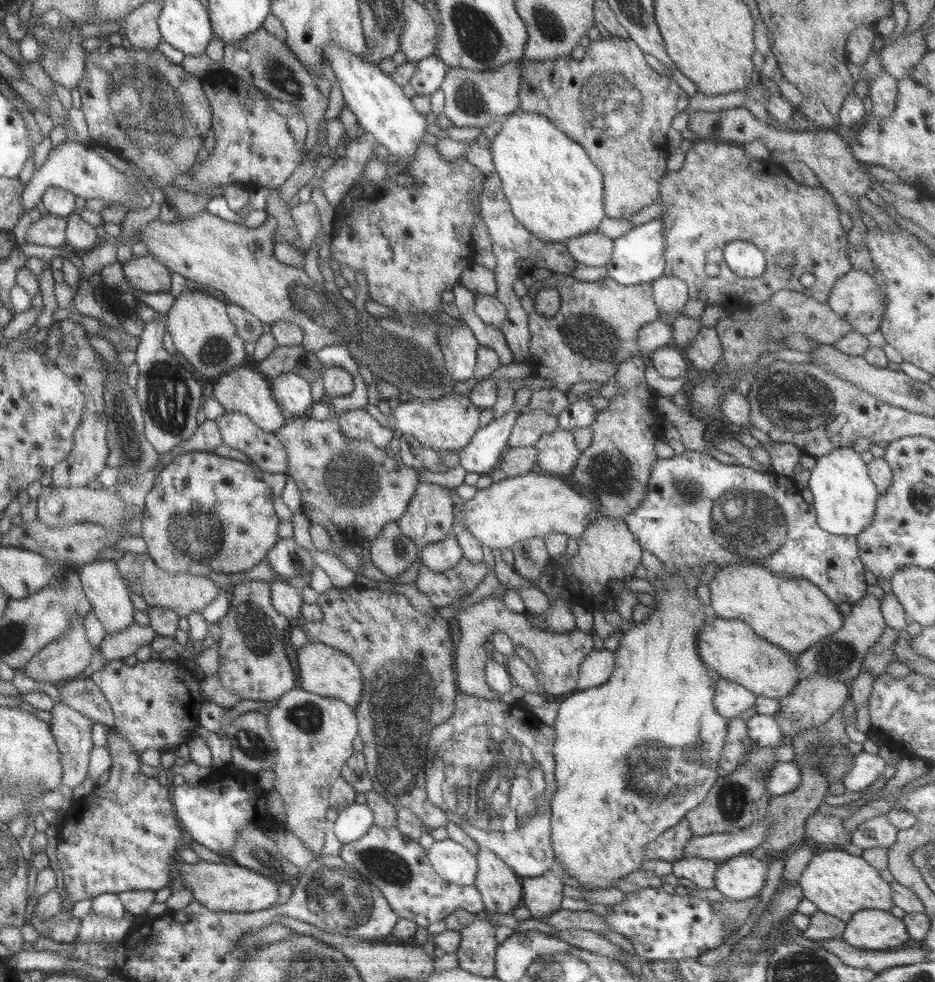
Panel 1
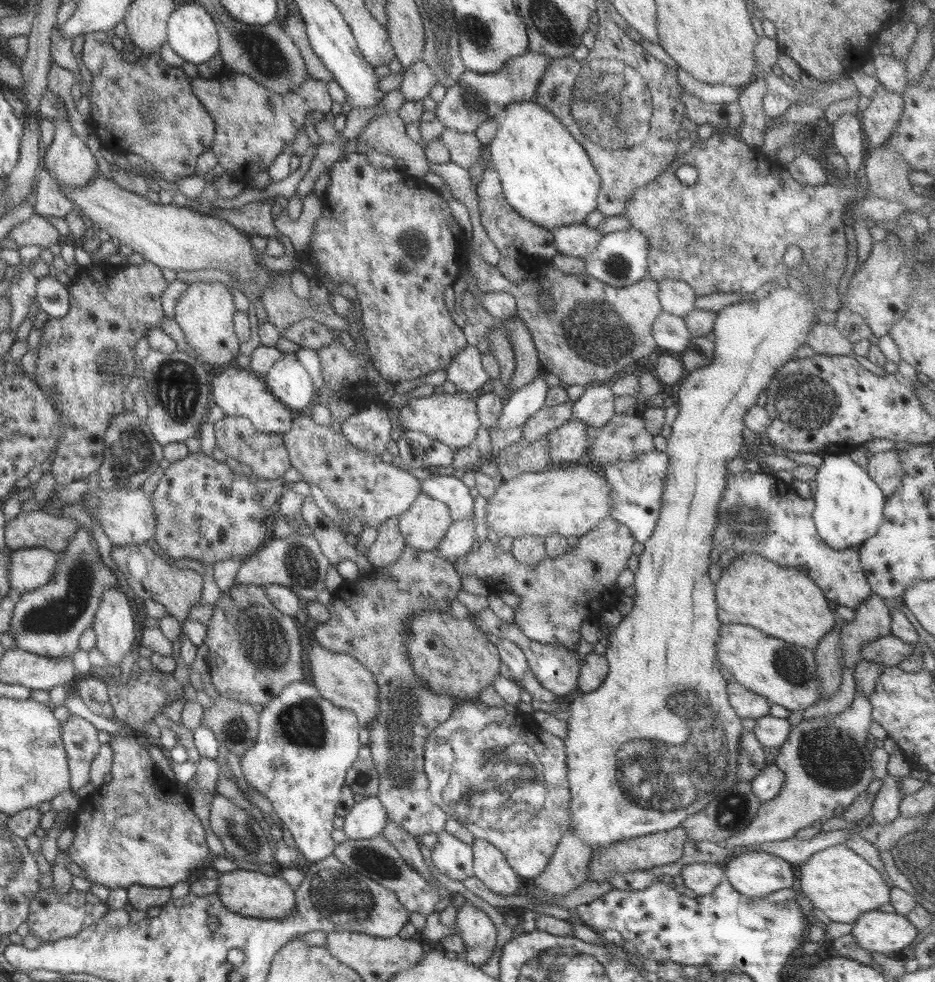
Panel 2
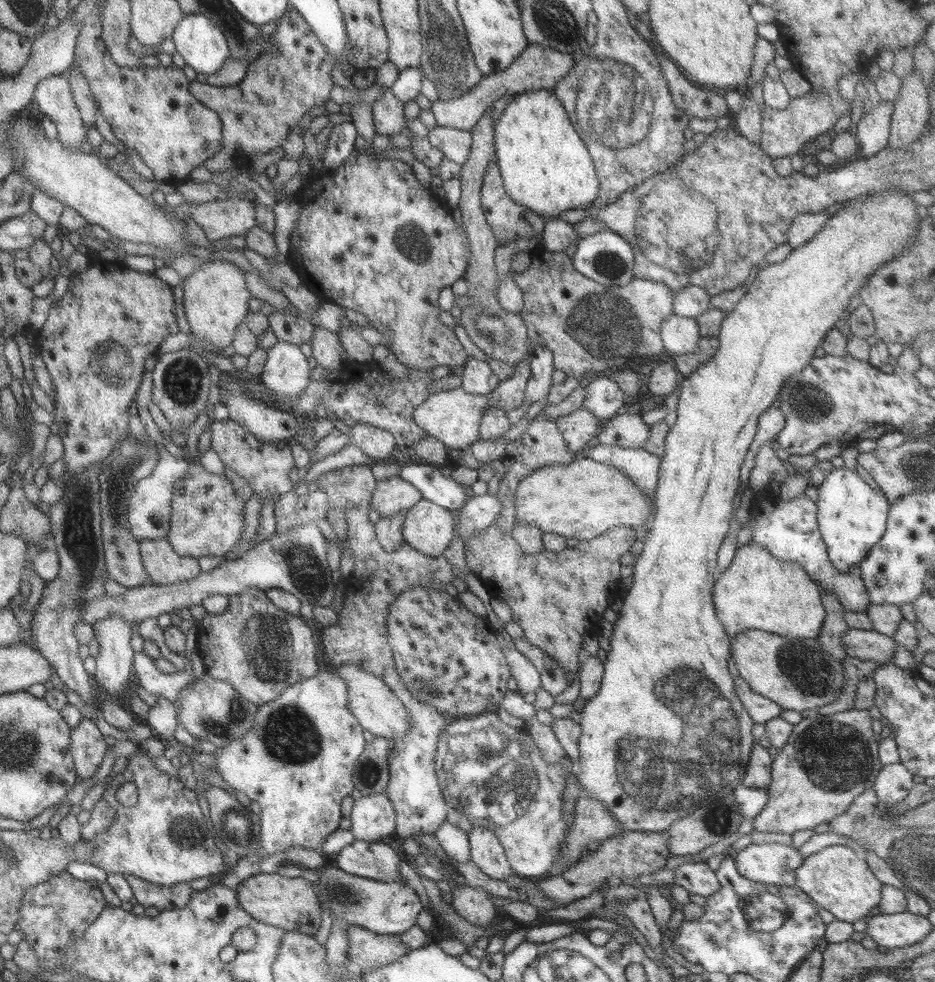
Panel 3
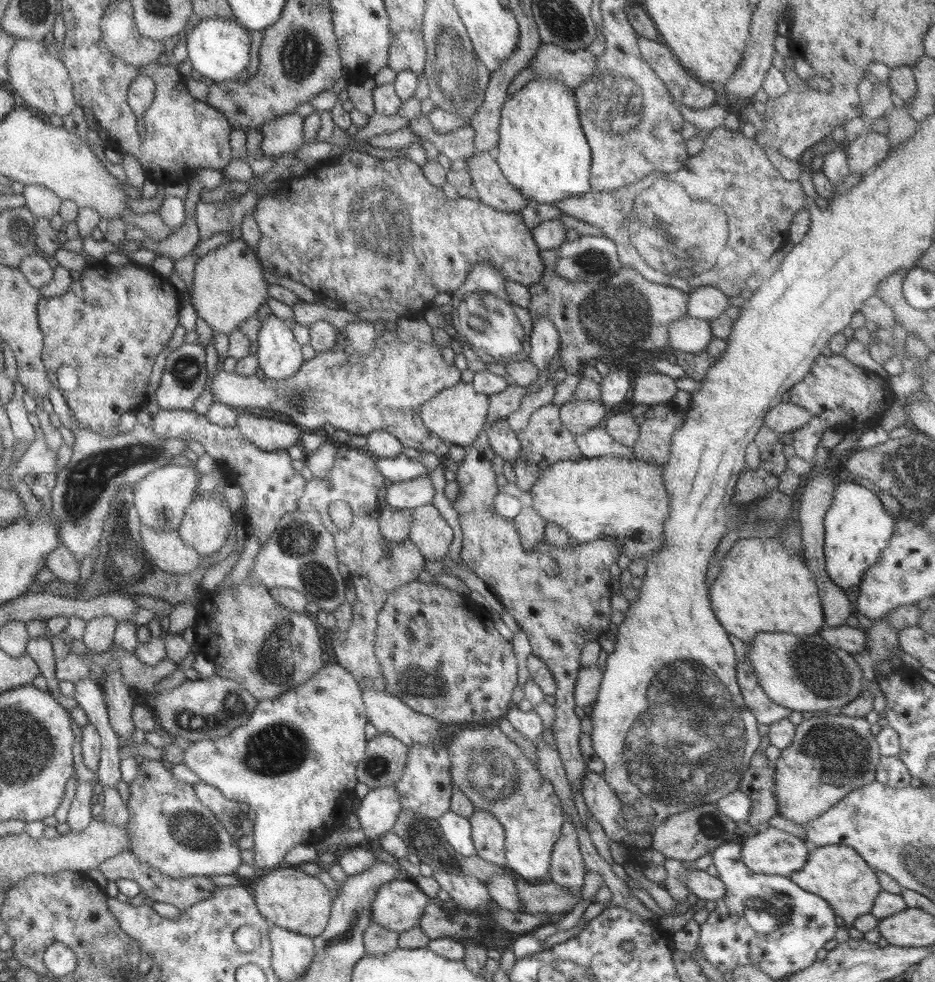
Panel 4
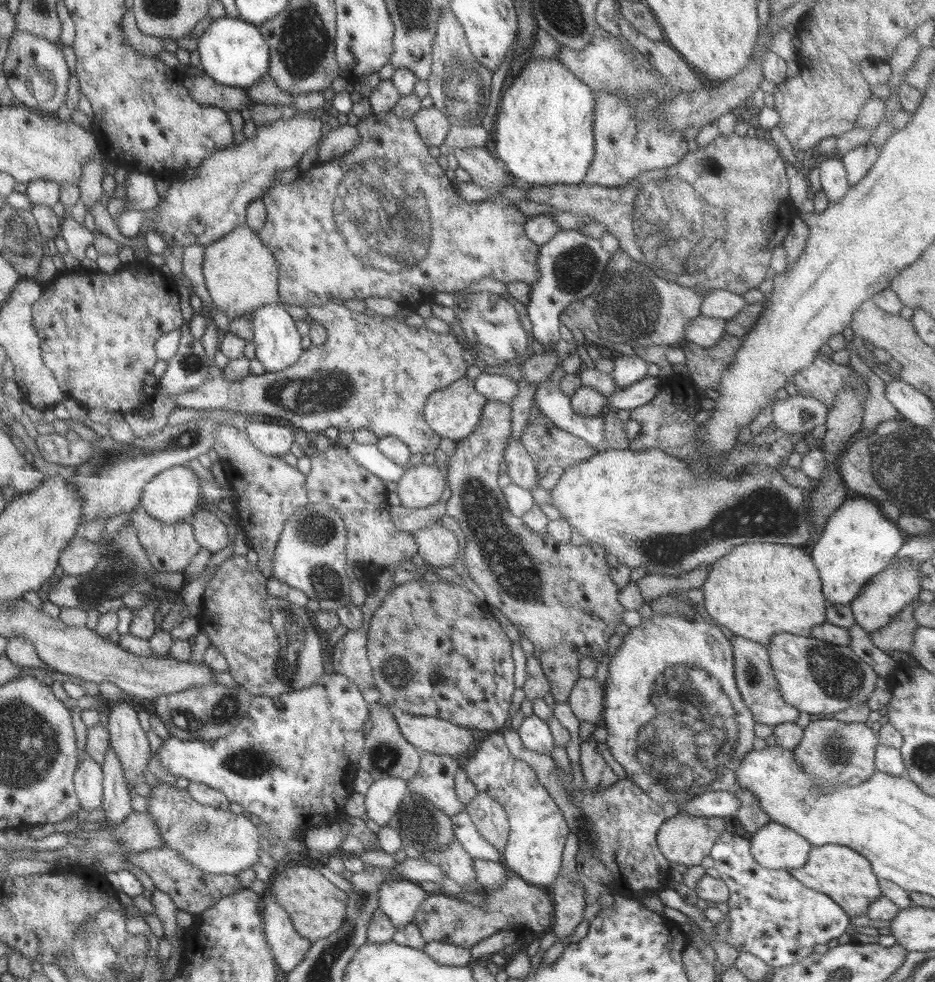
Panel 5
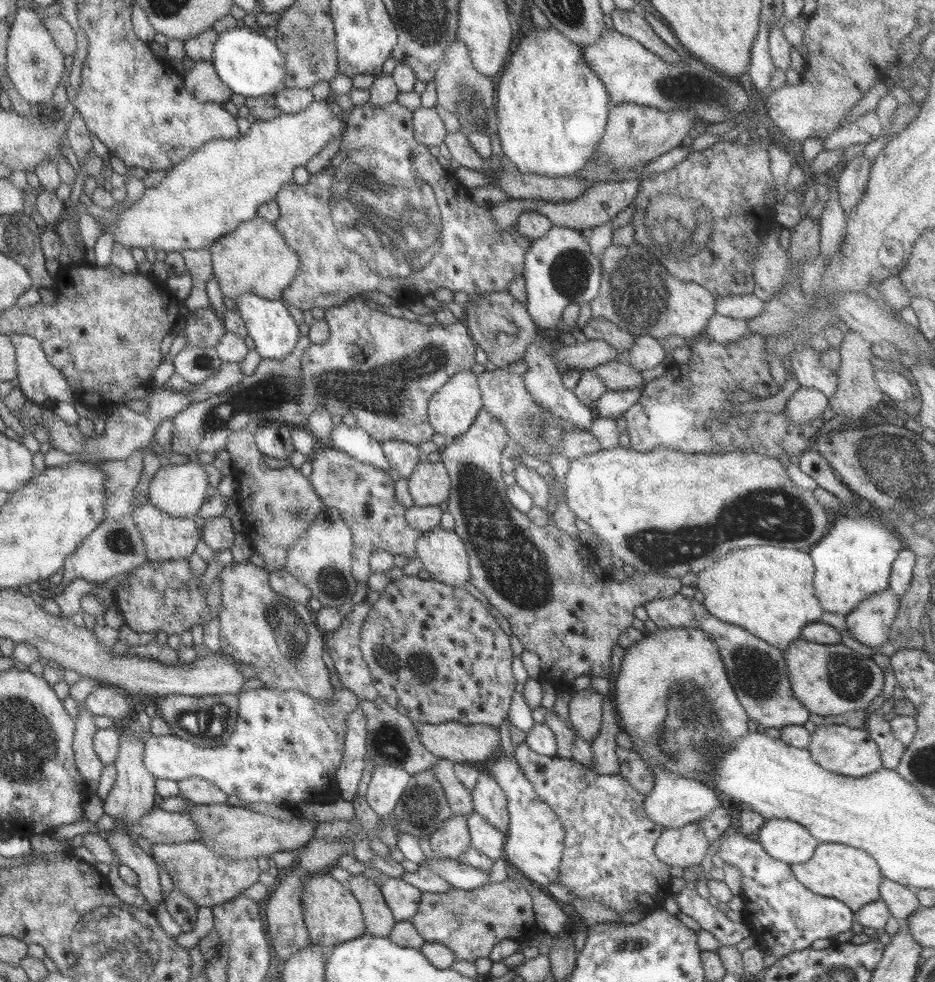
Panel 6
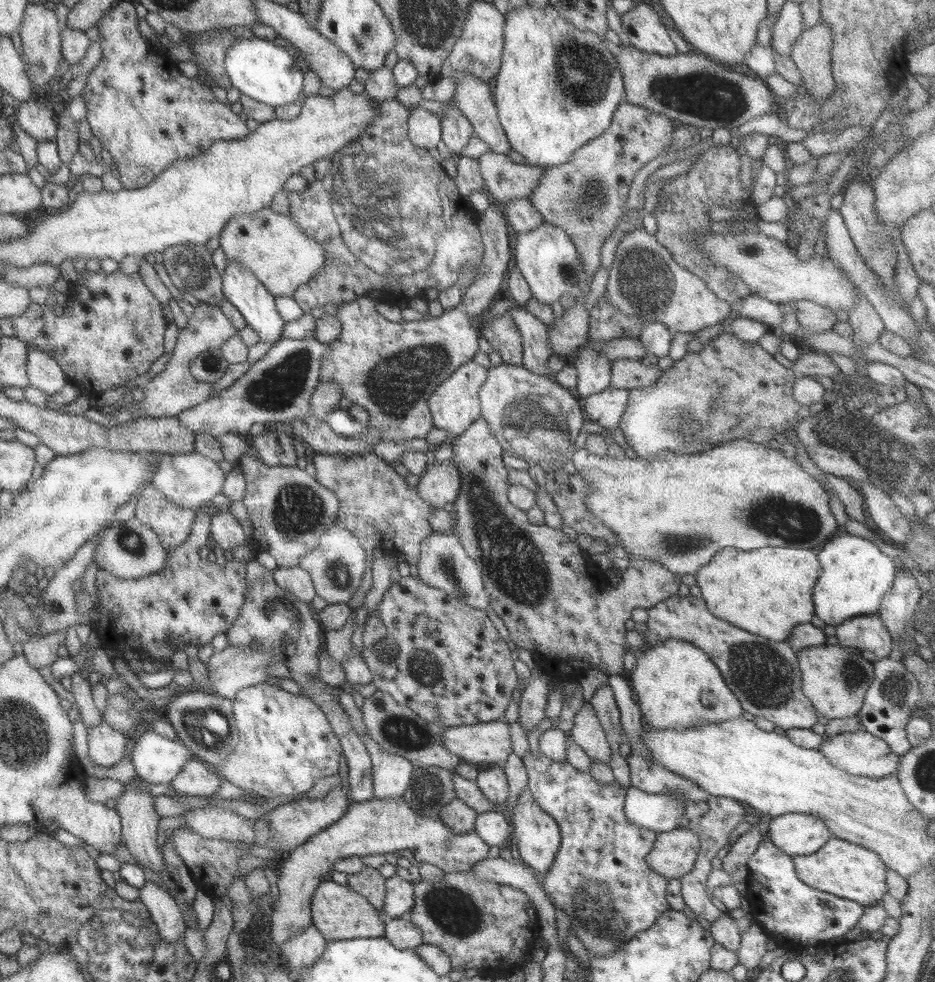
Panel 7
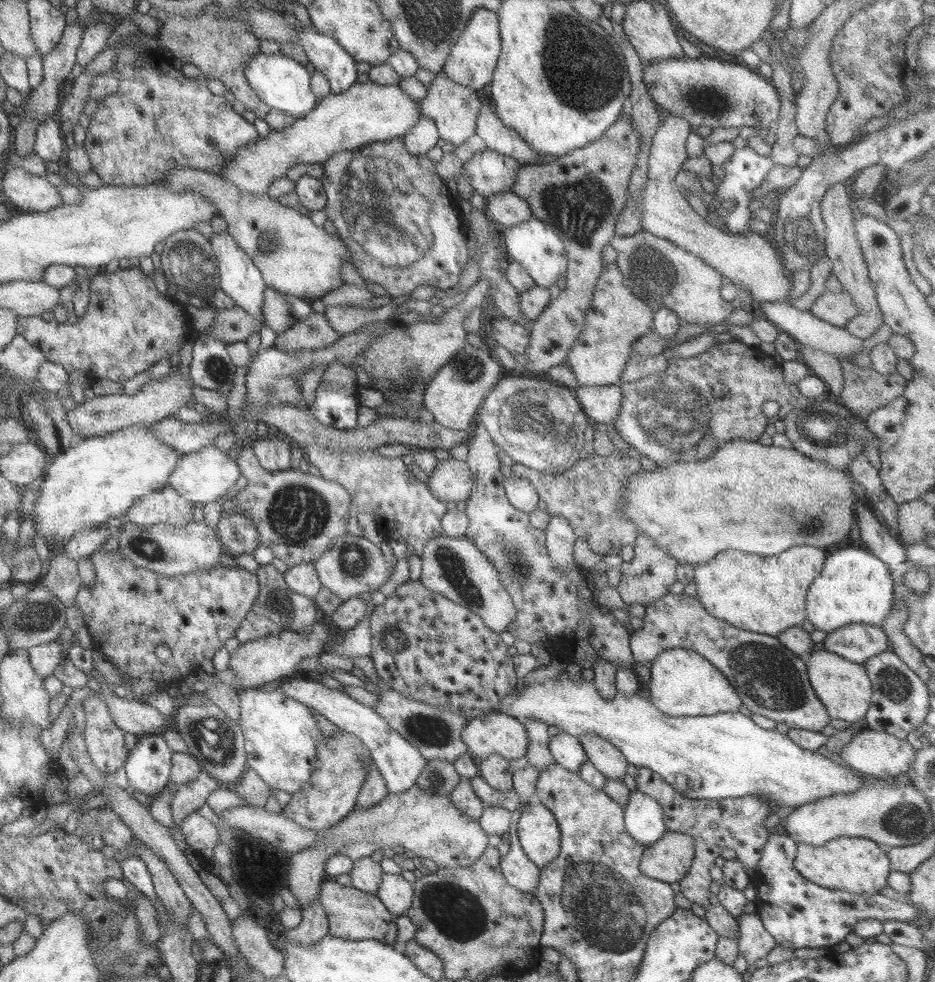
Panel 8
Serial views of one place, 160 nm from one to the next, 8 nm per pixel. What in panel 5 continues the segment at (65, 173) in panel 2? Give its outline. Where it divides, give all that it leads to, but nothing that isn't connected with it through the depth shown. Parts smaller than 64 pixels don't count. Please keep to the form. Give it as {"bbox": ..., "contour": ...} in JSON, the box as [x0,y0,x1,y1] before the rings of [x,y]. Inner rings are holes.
{"bbox":[2,30,70,114],"contour":[[[15,30],[9,36],[9,44],[10,53],[7,55],[2,74],[7,78],[7,85],[18,104],[43,114],[56,112],[60,106],[64,106],[70,70],[56,42],[48,42],[47,38],[36,36],[32,32]]]}

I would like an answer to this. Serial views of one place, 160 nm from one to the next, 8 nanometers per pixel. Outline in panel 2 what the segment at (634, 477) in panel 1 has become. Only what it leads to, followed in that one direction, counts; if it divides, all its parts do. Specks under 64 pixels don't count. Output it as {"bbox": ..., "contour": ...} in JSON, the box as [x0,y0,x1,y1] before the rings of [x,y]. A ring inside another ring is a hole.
{"bbox":[587,414,654,470],"contour":[[[640,414],[614,416],[592,438],[587,450],[592,468],[602,470],[604,464],[613,460],[634,460],[641,454],[654,452],[653,434],[645,427]]]}

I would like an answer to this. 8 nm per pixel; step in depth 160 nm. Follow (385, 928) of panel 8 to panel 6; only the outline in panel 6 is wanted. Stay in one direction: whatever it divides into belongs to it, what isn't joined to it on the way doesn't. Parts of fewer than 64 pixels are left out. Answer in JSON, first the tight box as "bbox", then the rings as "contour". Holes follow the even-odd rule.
{"bbox":[302,872,366,948],"contour":[[[330,872],[311,875],[303,888],[302,903],[304,919],[310,933],[311,942],[327,948],[333,948],[338,943],[348,942],[361,937],[366,932],[366,921],[359,900],[342,883],[330,878]]]}

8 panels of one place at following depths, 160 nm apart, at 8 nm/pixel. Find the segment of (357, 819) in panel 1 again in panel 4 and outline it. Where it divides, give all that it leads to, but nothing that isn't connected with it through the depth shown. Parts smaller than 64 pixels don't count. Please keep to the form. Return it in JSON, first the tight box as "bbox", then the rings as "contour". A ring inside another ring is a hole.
{"bbox":[356,786,401,840],"contour":[[[386,786],[369,790],[356,809],[367,840],[378,840],[393,830],[401,813],[398,789]]]}

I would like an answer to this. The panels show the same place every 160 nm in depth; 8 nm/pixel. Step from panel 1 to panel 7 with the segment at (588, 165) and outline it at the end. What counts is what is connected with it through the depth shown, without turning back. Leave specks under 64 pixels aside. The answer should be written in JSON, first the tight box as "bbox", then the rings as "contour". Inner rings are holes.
{"bbox":[493,5,624,167],"contour":[[[531,5],[515,8],[512,12],[505,15],[504,25],[504,48],[501,56],[501,65],[496,75],[496,84],[494,84],[493,100],[498,112],[499,122],[504,129],[504,133],[508,138],[508,143],[513,151],[521,154],[529,166],[532,167],[558,167],[562,164],[570,163],[576,150],[585,146],[589,141],[599,138],[611,125],[616,112],[616,108],[624,99],[624,83],[623,74],[617,65],[615,54],[619,51],[619,46],[615,45],[607,39],[602,40],[593,32],[585,30],[580,32],[574,28],[567,20],[564,20],[560,13],[552,6],[548,5],[544,9],[538,9]]]}

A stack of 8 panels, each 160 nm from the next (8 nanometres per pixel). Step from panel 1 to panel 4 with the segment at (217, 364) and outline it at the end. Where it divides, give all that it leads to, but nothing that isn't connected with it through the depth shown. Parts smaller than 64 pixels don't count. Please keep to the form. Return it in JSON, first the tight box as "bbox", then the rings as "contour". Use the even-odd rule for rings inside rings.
{"bbox":[188,238,268,334],"contour":[[[242,238],[233,239],[225,246],[201,255],[196,261],[192,288],[188,290],[190,302],[197,315],[216,333],[230,334],[256,315],[258,308],[266,303],[268,282],[262,275],[265,269],[254,251],[255,248],[248,246]]]}

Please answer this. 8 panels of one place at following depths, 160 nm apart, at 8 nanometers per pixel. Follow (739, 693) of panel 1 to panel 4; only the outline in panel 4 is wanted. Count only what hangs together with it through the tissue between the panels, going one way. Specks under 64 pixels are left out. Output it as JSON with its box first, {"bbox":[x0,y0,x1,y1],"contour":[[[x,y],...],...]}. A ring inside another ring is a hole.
{"bbox":[736,657,792,726],"contour":[[[747,657],[737,665],[736,678],[745,707],[752,712],[758,723],[769,726],[790,717],[792,712],[789,709],[779,706],[766,696]]]}

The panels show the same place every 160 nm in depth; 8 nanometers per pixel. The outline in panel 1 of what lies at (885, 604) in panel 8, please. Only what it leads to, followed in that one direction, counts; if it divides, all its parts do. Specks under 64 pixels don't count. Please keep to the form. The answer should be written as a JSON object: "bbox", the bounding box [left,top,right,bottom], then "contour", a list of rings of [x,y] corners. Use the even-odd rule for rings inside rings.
{"bbox":[806,446,880,536],"contour":[[[853,446],[833,448],[828,454],[816,458],[816,465],[811,468],[806,486],[812,492],[812,506],[815,508],[817,523],[821,529],[833,535],[858,536],[872,522],[880,492],[868,472],[868,464]]]}

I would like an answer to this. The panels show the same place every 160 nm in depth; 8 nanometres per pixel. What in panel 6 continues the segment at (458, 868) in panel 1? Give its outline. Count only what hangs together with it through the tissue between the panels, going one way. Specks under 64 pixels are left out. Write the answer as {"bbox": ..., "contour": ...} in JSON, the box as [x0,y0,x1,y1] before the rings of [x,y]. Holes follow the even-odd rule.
{"bbox":[467,812,506,862],"contour":[[[477,812],[467,814],[467,827],[471,846],[476,848],[476,851],[488,856],[494,862],[504,859],[506,834],[493,828]]]}

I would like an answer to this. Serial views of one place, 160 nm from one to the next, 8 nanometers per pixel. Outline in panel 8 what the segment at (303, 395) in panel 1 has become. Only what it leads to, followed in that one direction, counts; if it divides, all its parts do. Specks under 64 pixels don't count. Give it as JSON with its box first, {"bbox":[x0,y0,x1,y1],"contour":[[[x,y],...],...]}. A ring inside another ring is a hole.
{"bbox":[209,230,267,324],"contour":[[[230,230],[222,234],[213,232],[209,241],[218,261],[218,274],[220,274],[220,290],[225,292],[240,308],[243,308],[255,320],[262,320],[264,324],[264,315],[262,307],[264,306],[264,291],[267,287],[263,279],[263,273],[256,268],[254,261],[247,252],[240,249],[238,242],[234,241]]]}

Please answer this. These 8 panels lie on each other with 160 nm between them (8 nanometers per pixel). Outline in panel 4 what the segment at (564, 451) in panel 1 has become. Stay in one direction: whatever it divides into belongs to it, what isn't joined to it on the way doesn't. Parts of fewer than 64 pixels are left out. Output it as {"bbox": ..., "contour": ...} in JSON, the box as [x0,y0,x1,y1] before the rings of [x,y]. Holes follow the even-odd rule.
{"bbox":[559,400,608,434],"contour":[[[570,400],[560,407],[559,417],[573,434],[581,434],[598,426],[607,412],[608,409],[599,400]]]}

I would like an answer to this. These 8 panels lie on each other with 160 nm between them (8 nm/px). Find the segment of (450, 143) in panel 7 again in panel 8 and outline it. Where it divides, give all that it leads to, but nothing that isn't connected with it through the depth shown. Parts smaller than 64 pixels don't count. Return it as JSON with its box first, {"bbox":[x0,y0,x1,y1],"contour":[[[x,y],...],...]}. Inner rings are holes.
{"bbox":[419,70,482,147],"contour":[[[443,70],[436,73],[431,84],[427,86],[426,97],[419,102],[419,105],[421,114],[436,124],[440,138],[454,147],[464,144],[468,138],[475,135],[482,98],[478,97],[476,91],[452,82]]]}

